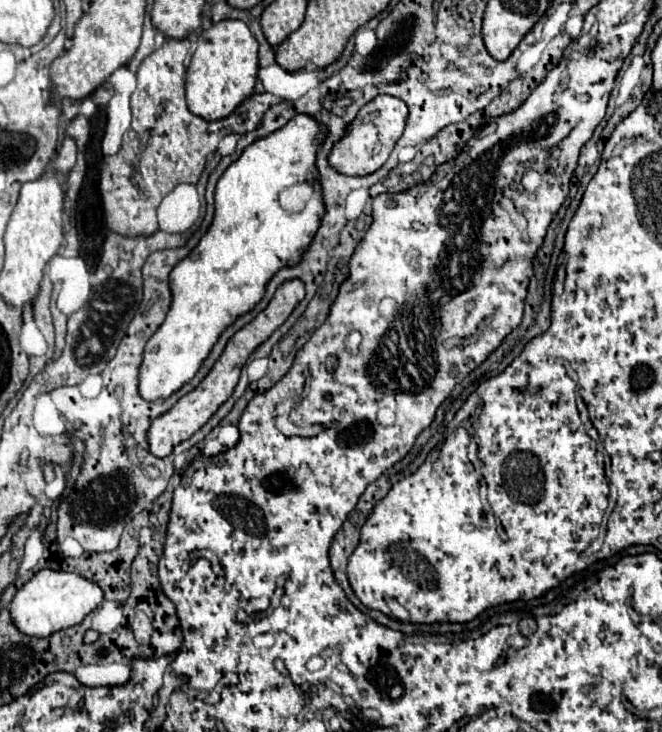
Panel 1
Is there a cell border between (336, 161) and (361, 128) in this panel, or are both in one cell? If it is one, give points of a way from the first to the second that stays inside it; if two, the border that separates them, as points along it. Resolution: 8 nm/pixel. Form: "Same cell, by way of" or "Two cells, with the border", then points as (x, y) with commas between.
Same cell, by way of (347, 141)

